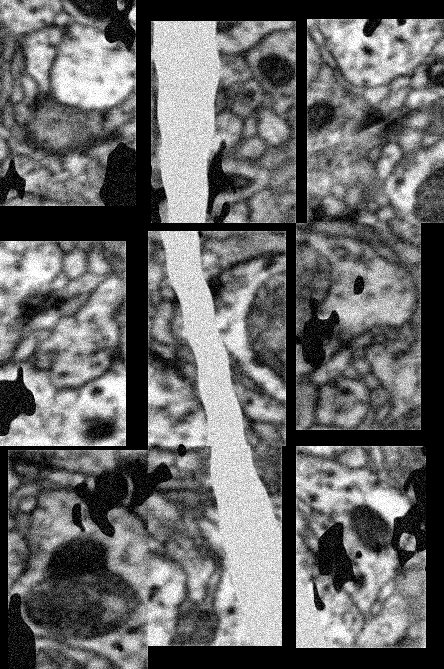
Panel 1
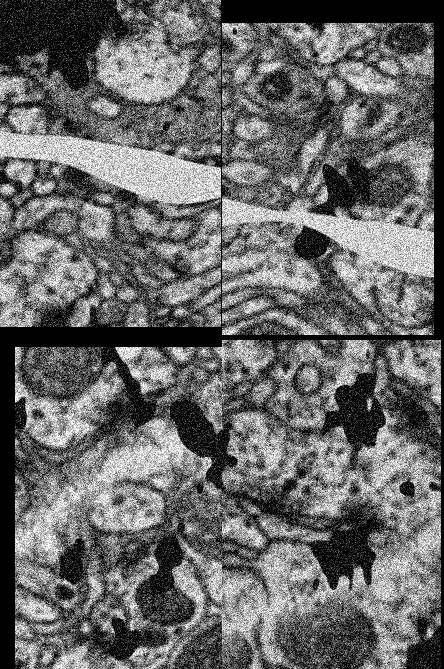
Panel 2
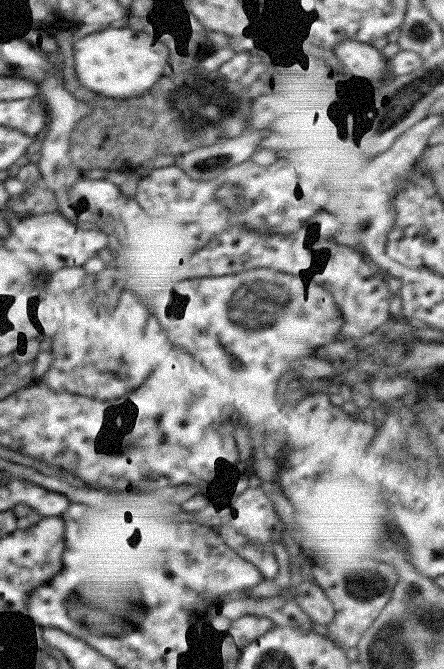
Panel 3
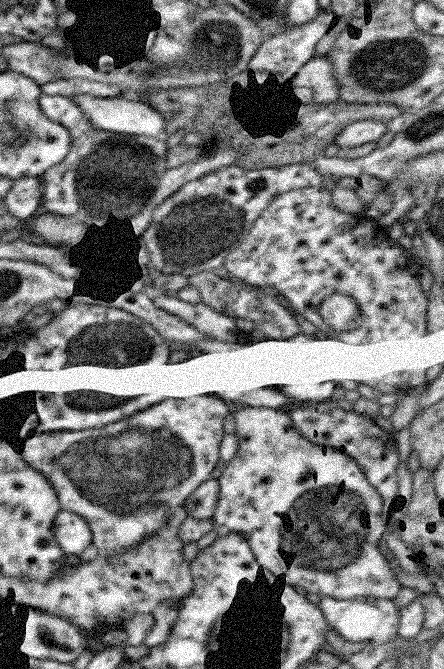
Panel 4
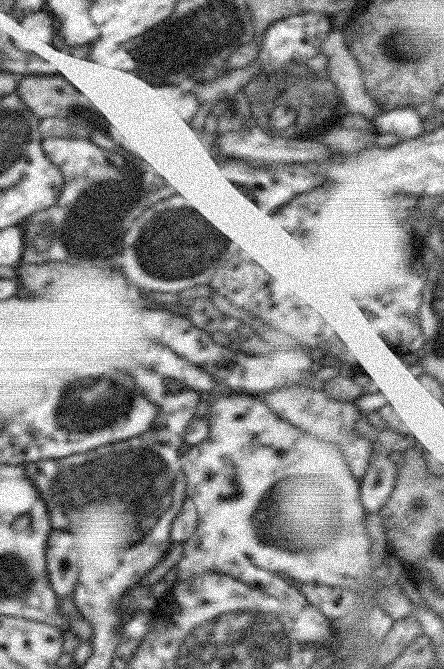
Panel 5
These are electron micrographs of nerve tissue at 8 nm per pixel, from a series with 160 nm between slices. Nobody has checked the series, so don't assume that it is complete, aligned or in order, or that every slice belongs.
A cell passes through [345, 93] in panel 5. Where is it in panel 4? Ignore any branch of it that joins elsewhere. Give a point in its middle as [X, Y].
[316, 73]

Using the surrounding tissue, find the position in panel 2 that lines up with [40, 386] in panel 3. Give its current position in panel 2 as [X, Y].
[245, 425]

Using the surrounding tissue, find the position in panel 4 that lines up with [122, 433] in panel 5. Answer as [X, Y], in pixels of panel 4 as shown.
[140, 409]

